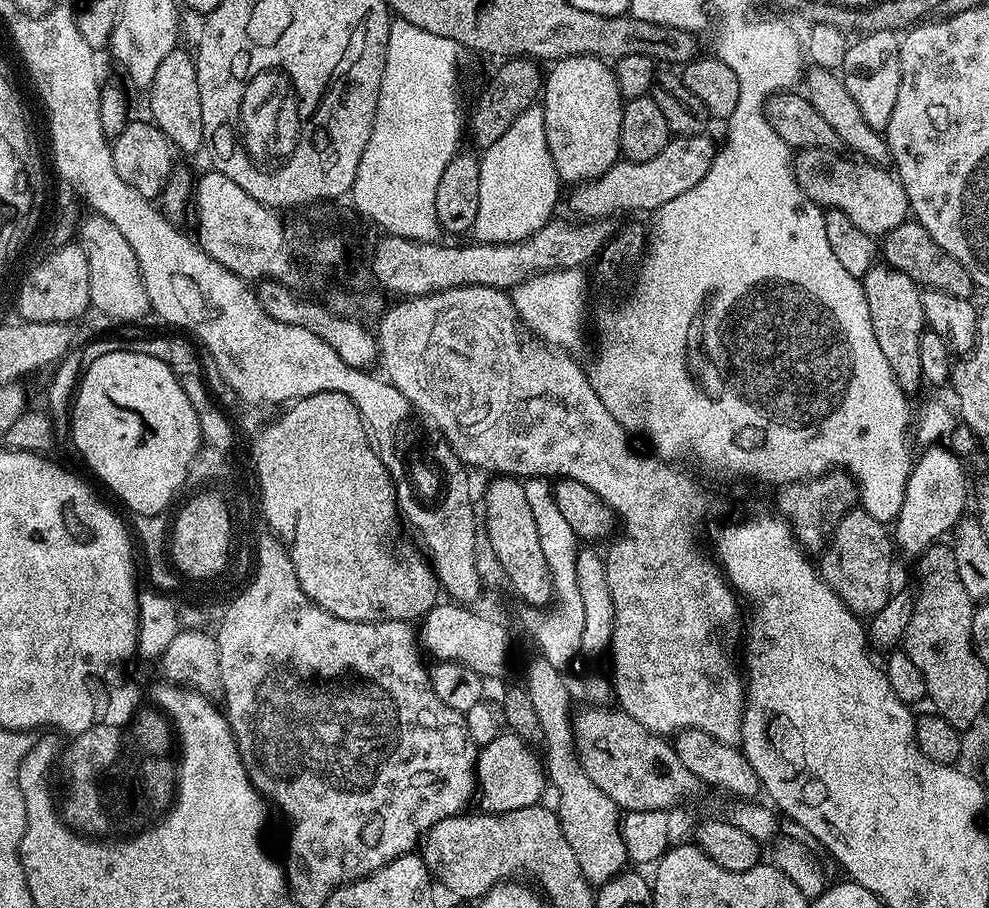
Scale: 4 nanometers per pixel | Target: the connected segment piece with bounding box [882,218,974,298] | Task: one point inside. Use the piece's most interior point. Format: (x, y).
(909, 248)

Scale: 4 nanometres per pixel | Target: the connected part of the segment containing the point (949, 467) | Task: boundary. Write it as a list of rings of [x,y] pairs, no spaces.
[[[936,442],[924,453],[917,455],[914,460],[914,467],[908,476],[906,482],[906,490],[904,491],[904,501],[902,502],[902,510],[896,516],[894,521],[894,544],[897,549],[900,548],[906,555],[911,558],[919,557],[920,553],[931,548],[941,538],[947,537],[952,529],[960,523],[965,515],[964,507],[969,507],[970,496],[968,500],[968,476],[964,473],[964,464],[951,452],[948,448],[943,448],[943,443]]]

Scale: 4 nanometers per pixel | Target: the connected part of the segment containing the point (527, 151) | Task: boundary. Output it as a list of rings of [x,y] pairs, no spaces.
[[[531,106],[514,119],[498,142],[483,149],[480,156],[478,218],[474,218],[472,227],[475,239],[481,244],[514,244],[534,235],[553,219],[552,207],[560,200],[560,188],[562,189],[562,181],[547,146],[543,107]]]

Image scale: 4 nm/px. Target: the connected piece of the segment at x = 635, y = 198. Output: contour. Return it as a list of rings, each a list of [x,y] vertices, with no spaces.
[[[708,134],[673,135],[668,145],[658,154],[654,154],[654,158],[641,164],[621,159],[598,179],[575,185],[571,189],[572,197],[568,200],[568,208],[573,212],[573,217],[584,222],[617,218],[616,216],[622,215],[623,212],[655,213],[657,208],[666,206],[666,202],[678,198],[678,194],[694,190],[694,186],[698,186],[698,182],[706,178],[717,151],[717,141],[712,141]]]

